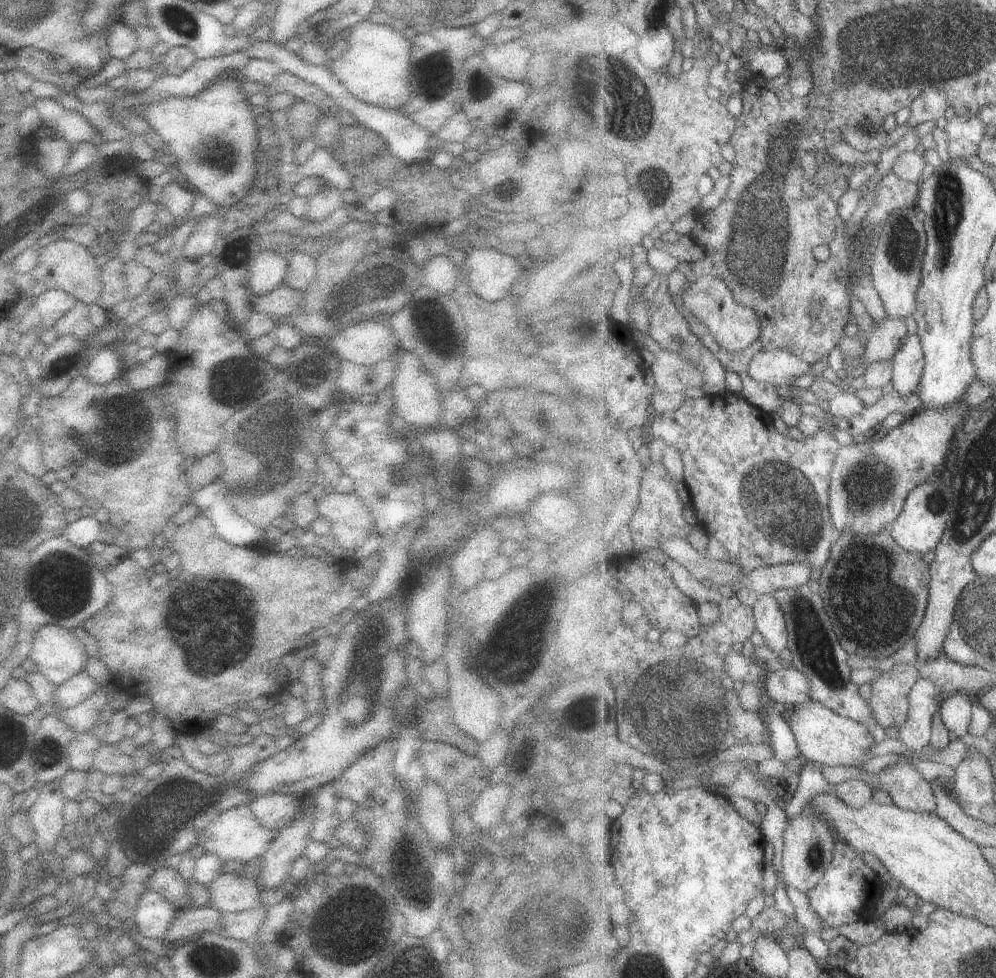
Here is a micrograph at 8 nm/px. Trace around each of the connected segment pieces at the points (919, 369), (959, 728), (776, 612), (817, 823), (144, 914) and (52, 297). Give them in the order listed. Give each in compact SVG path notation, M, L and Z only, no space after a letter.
M919 333L909 334L899 353L893 358L894 390L898 390L900 396L910 396L918 390L924 378L926 363L922 338Z
M962 693L947 697L941 707L944 724L958 737L966 739L970 733L976 704L970 696Z
M774 593L763 594L754 607L757 630L764 636L766 645L778 656L789 648L789 630L786 614Z
M812 802L802 809L798 818L794 818L794 820L788 818L783 833L783 872L787 886L794 886L807 893L815 889L831 869L837 839L838 836L833 830L832 824L822 818L822 814L816 811L816 806Z
M147 889L141 896L135 914L135 926L146 938L164 941L166 932L177 918L174 904L160 892Z
M52 289L37 297L34 303L40 314L42 330L49 330L78 304L78 300L68 292Z

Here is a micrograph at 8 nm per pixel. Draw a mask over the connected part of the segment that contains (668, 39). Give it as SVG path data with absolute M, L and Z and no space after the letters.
M669 28L648 30L639 44L642 62L654 70L664 70L676 54L676 40Z

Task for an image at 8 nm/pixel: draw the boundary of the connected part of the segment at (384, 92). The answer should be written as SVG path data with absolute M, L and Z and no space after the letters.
M362 22L352 28L348 36L348 52L342 58L330 59L328 70L348 86L348 90L360 100L380 108L398 110L410 100L410 48L412 44L390 26Z

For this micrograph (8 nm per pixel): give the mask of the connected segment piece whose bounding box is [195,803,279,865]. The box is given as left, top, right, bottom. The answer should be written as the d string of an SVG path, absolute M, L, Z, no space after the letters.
M249 803L236 806L223 812L199 835L198 843L195 847L195 853L216 854L222 862L237 860L248 864L255 864L260 857L268 850L272 840L278 836L279 832L264 828L260 820L256 818Z

